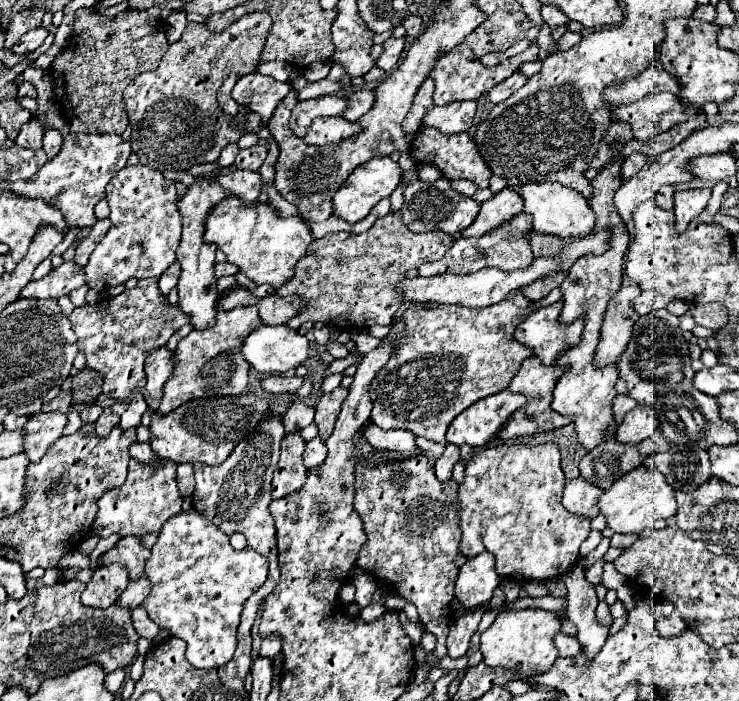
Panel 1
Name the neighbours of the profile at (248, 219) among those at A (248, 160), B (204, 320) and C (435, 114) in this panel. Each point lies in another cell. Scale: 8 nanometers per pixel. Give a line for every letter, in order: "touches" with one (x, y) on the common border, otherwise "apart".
A: apart
B: touches (205, 224)
C: apart

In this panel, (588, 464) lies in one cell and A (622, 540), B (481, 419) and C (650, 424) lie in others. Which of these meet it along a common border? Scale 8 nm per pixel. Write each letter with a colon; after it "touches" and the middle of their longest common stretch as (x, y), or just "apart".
A: apart
B: apart
C: touches (636, 443)

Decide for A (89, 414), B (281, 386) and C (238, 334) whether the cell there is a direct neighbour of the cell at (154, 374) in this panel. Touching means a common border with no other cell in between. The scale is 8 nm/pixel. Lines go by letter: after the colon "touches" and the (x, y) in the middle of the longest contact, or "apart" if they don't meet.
A: apart
B: apart
C: touches (168, 377)

